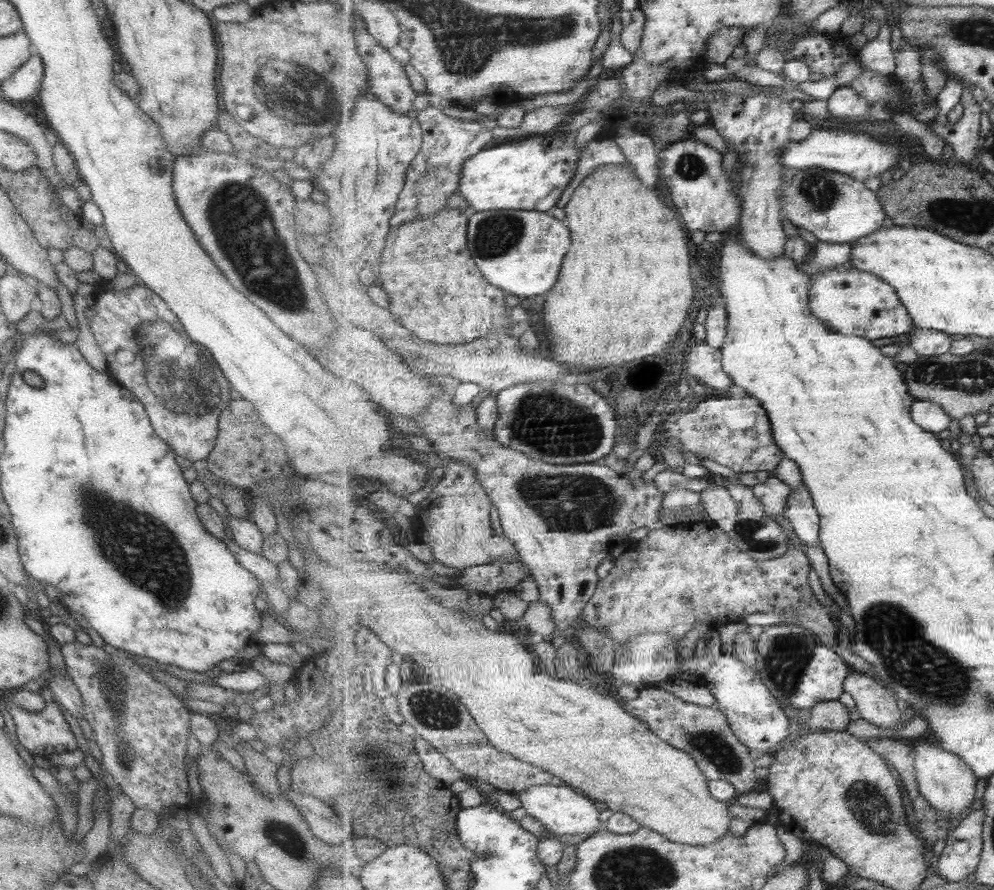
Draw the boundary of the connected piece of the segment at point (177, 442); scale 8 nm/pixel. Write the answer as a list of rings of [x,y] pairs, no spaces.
[[[105,281],[101,285],[96,284],[94,289],[98,288],[100,291],[96,291],[92,315],[88,320],[91,334],[106,355],[108,372],[146,406],[146,414],[152,420],[156,434],[165,440],[177,455],[188,458],[192,463],[207,460],[217,441],[220,413],[228,408],[234,397],[230,382],[221,368],[218,368],[210,352],[187,336],[181,320],[158,293],[139,285],[118,290]]]

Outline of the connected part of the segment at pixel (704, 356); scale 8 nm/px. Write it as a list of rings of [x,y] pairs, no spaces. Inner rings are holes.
[[[706,339],[692,346],[688,354],[689,375],[699,379],[700,383],[718,390],[734,391],[734,379],[726,372],[724,353],[720,348],[709,346]]]

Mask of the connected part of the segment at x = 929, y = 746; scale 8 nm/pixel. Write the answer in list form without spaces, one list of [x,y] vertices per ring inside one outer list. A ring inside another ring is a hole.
[[[937,741],[917,742],[914,745],[916,752],[916,770],[919,776],[921,792],[938,809],[950,814],[957,820],[966,818],[965,814],[976,802],[976,786],[978,775],[964,758],[957,753],[947,752]]]

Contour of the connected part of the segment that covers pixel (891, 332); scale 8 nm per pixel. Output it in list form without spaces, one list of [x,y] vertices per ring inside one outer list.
[[[848,262],[844,269],[829,270],[824,275],[814,275],[813,287],[813,298],[810,299],[810,306],[812,306],[816,316],[826,320],[826,324],[830,324],[830,328],[834,328],[834,332],[840,332],[842,335],[862,336],[874,341],[909,334],[917,327],[908,307],[898,295],[896,287],[872,272],[865,272],[857,268],[852,262]]]

